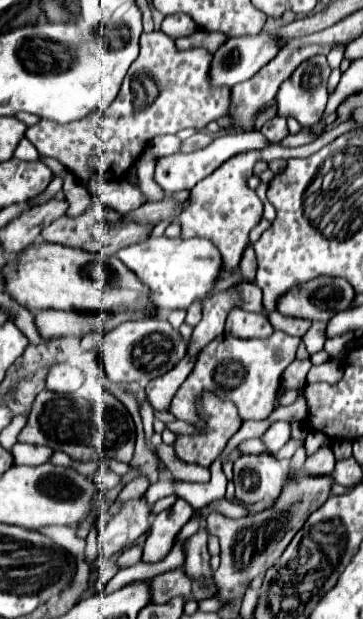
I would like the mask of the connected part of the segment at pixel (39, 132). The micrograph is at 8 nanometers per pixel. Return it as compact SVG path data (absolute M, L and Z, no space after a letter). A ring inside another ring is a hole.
M151 31L141 35L141 53L135 63L131 63L127 77L123 81L123 89L119 91L119 97L105 109L95 111L89 117L83 117L79 121L61 125L51 119L41 119L39 123L31 125L25 133L25 137L35 145L43 157L53 157L59 163L63 163L75 177L79 177L83 183L87 181L89 171L97 173L111 173L115 179L121 179L127 169L133 165L133 161L141 155L147 141L151 141L157 135L165 133L177 133L185 127L205 127L209 121L215 121L221 115L227 115L229 105L229 89L215 89L211 83L207 83L207 65L211 63L211 53L205 49L189 49L181 51L175 47L175 39L165 35L163 31Z

